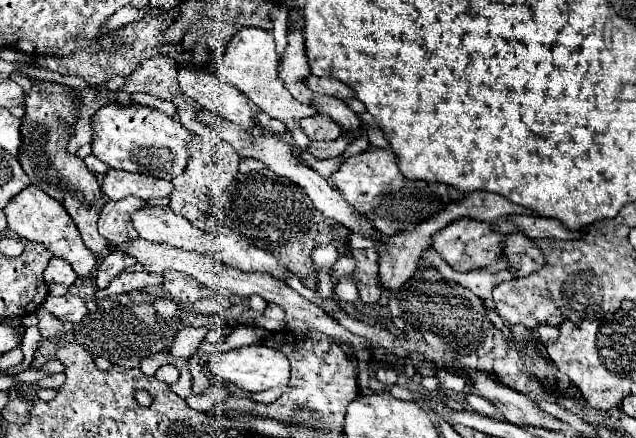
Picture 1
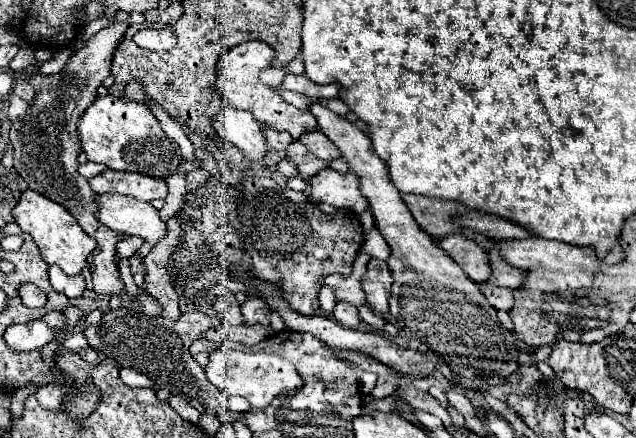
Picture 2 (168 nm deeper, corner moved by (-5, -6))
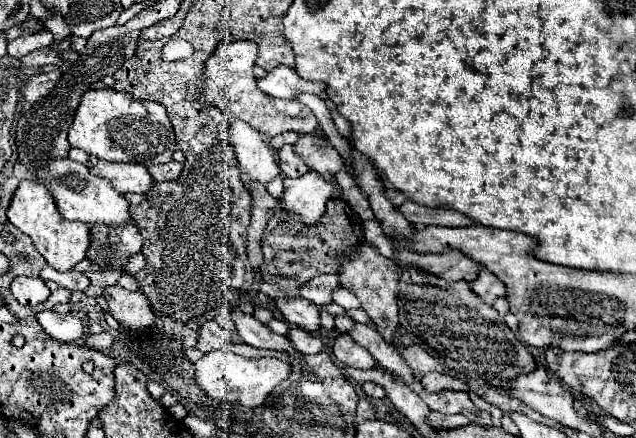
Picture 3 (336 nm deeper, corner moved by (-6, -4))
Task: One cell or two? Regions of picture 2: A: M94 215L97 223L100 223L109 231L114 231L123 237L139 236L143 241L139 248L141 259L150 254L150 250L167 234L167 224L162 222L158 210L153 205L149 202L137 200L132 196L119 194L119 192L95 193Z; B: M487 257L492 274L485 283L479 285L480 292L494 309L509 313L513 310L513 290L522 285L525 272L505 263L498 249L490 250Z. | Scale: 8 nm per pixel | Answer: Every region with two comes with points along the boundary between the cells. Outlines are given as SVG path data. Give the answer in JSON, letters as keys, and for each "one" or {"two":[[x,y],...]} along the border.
{"A":"one","B":{"two":[[484,284],[508,287],[512,291]]}}

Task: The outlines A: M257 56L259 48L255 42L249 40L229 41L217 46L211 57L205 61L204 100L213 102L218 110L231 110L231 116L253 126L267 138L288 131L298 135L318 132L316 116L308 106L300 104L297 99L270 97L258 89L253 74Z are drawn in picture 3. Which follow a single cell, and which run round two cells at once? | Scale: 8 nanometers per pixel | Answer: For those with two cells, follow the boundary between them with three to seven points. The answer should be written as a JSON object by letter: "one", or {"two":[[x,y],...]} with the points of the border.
{"A":"one"}

